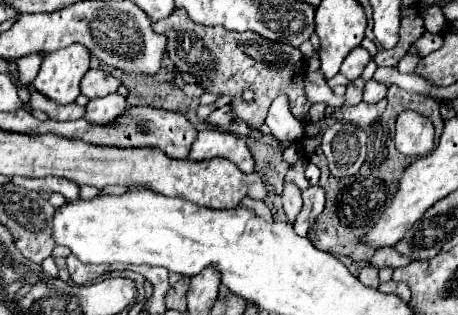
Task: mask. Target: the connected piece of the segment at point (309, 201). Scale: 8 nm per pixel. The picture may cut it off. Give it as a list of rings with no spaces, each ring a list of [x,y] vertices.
[[[308,187],[304,193],[302,193],[302,199],[304,199],[304,207],[300,211],[300,215],[296,217],[296,223],[294,223],[294,231],[300,235],[300,237],[306,237],[310,227],[314,225],[314,221],[318,219],[318,215],[324,211],[324,189],[322,187]]]

